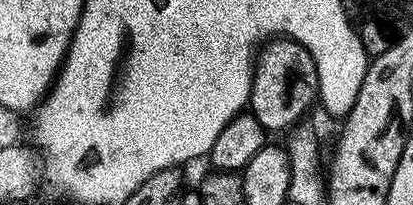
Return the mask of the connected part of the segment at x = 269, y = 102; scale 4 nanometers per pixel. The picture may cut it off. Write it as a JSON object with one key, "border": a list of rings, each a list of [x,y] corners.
{"border":[[[274,37],[260,46],[253,66],[248,108],[264,129],[270,134],[284,134],[308,114],[305,112],[318,97],[317,65],[307,47],[290,37]]]}

